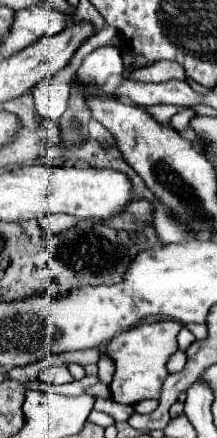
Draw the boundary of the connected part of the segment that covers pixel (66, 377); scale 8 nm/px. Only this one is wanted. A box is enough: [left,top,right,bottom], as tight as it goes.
[39,367,75,385]

